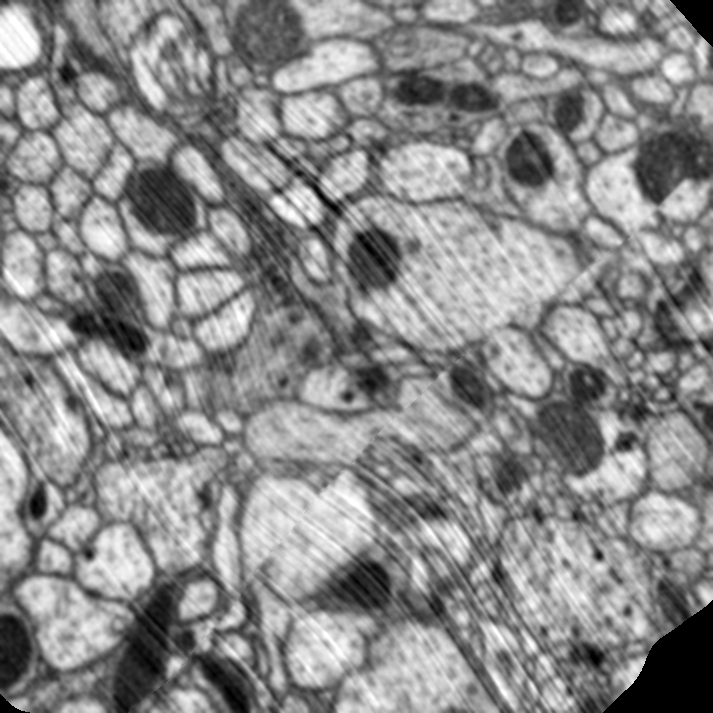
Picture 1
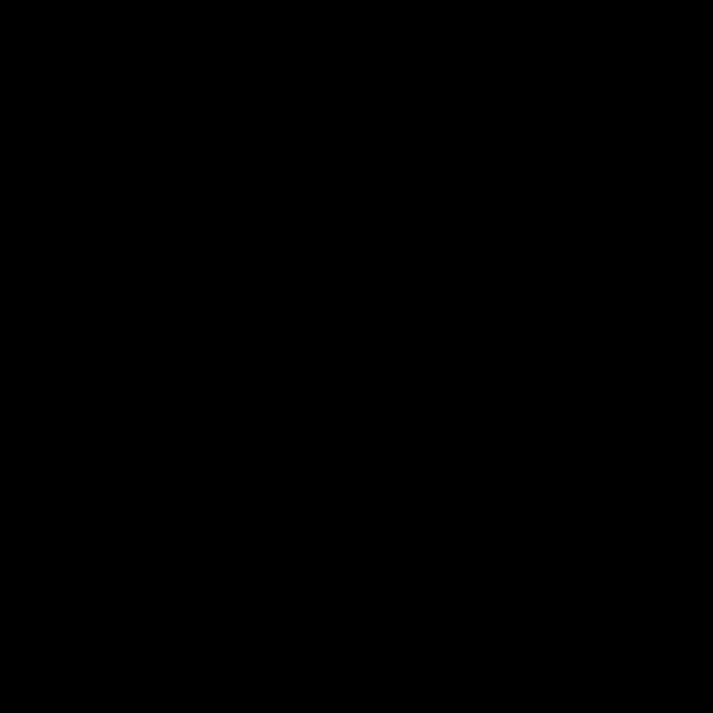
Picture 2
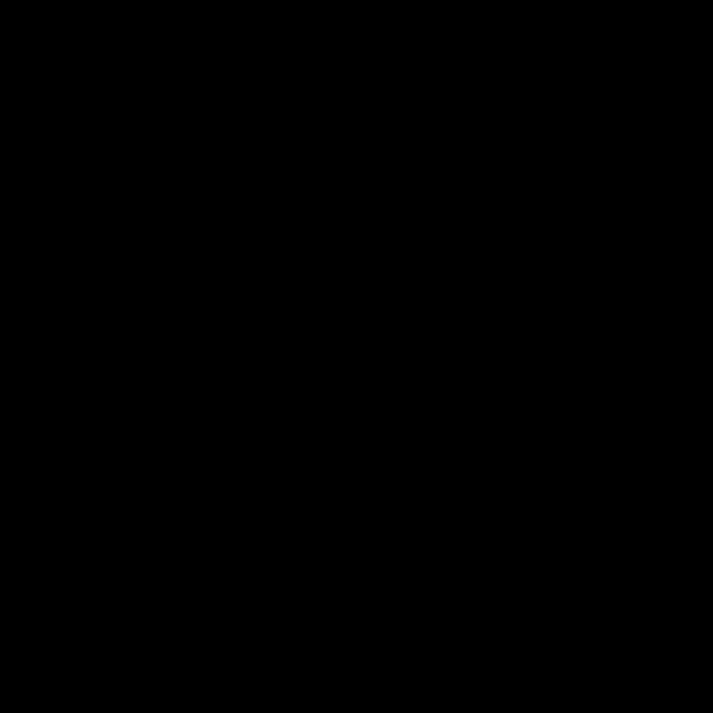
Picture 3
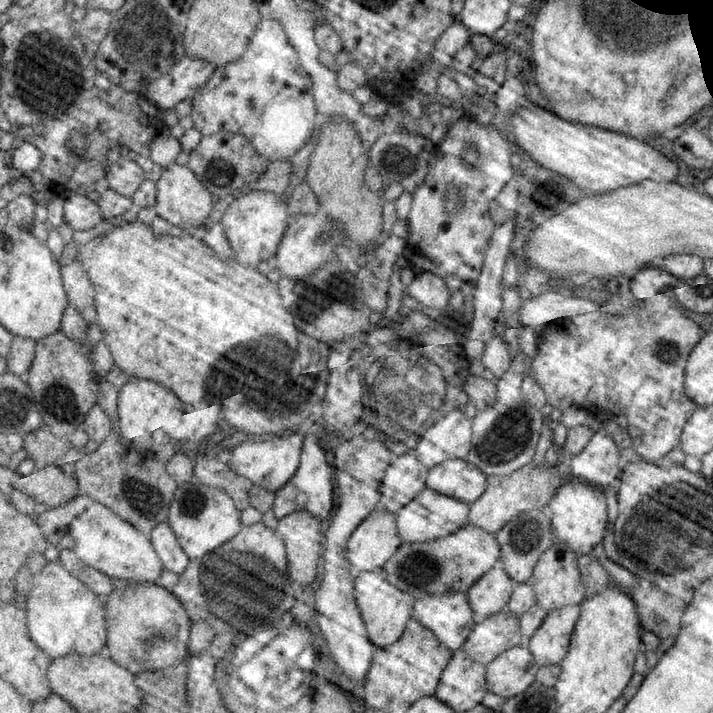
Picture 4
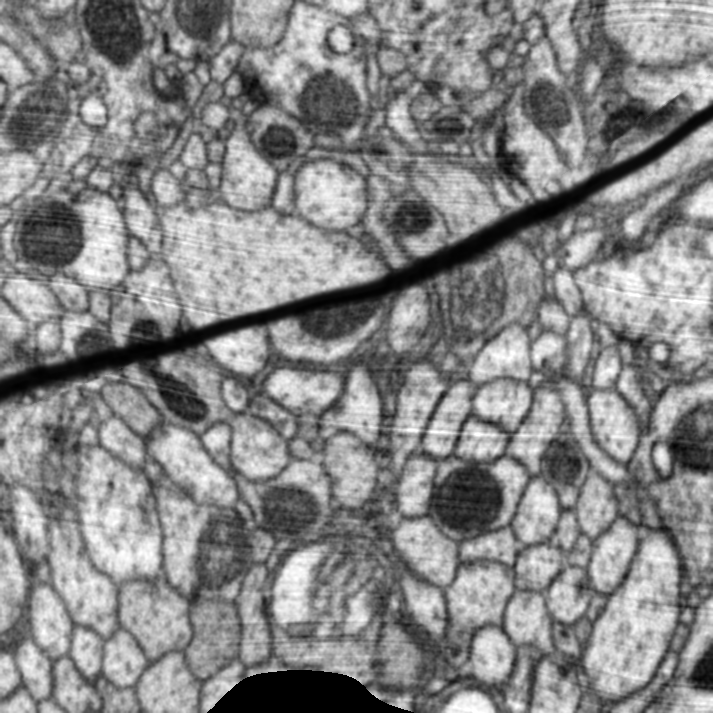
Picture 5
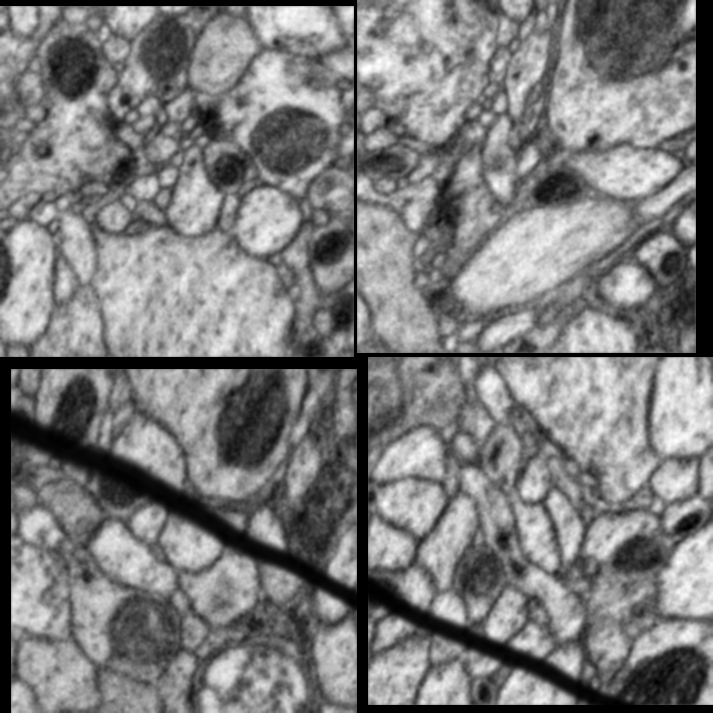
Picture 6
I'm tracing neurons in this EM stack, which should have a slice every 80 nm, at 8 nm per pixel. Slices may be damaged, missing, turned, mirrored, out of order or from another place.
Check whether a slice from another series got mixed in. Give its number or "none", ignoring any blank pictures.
none

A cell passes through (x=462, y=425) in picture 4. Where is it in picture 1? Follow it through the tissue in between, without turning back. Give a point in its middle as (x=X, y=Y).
(x=230, y=325)

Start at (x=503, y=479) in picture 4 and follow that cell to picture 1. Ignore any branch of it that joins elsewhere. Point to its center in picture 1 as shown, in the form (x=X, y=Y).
(x=153, y=278)

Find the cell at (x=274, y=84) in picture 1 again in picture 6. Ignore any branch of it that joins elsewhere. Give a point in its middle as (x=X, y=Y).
(x=128, y=561)

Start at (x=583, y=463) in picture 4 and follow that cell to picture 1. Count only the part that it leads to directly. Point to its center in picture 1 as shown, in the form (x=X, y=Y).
(x=109, y=411)

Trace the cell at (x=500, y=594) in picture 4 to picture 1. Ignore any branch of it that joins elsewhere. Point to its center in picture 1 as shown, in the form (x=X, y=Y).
(x=103, y=234)

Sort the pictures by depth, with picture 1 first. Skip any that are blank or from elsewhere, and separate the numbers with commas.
1, 6, 5, 4

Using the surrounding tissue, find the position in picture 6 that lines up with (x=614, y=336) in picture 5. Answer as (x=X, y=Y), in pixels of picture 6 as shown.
(x=547, y=442)

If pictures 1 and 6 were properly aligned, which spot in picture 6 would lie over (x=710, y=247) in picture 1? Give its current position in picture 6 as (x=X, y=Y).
(x=45, y=194)

